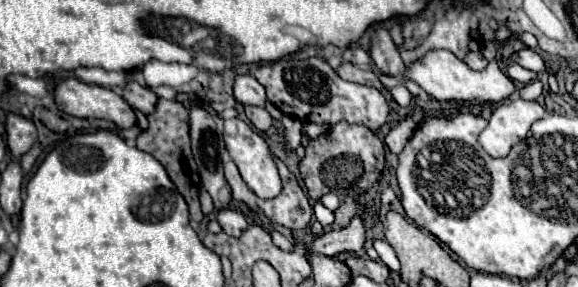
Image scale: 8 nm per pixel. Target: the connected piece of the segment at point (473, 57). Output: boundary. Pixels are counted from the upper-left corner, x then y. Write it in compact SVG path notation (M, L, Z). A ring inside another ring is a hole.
M468 53L464 61L466 61L472 69L476 69L476 71L486 69L486 65L488 65L488 59L486 59L482 53Z

